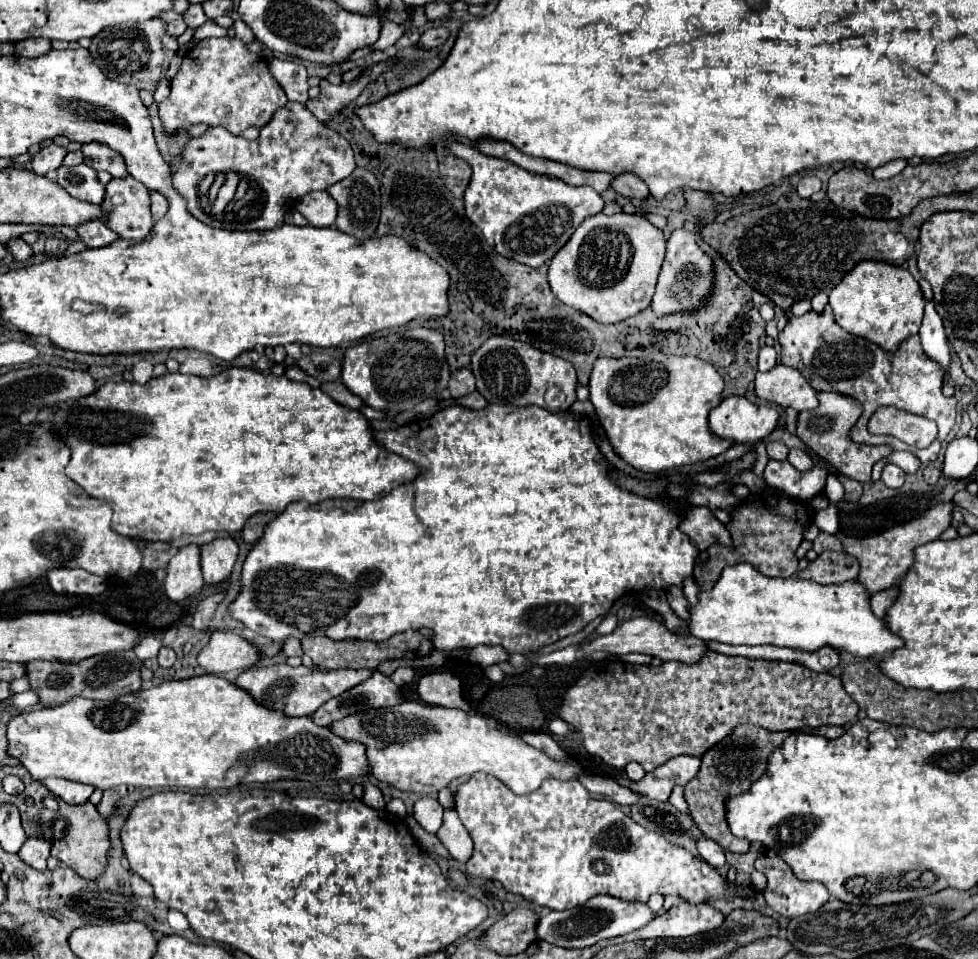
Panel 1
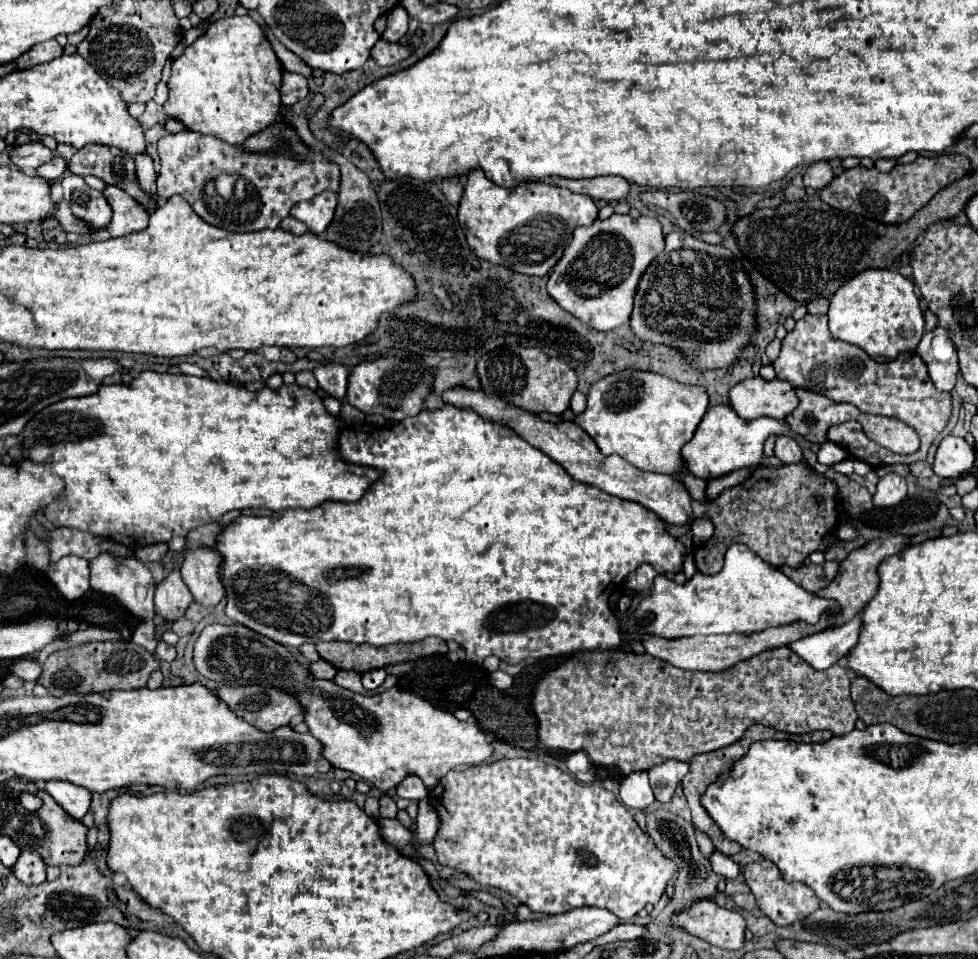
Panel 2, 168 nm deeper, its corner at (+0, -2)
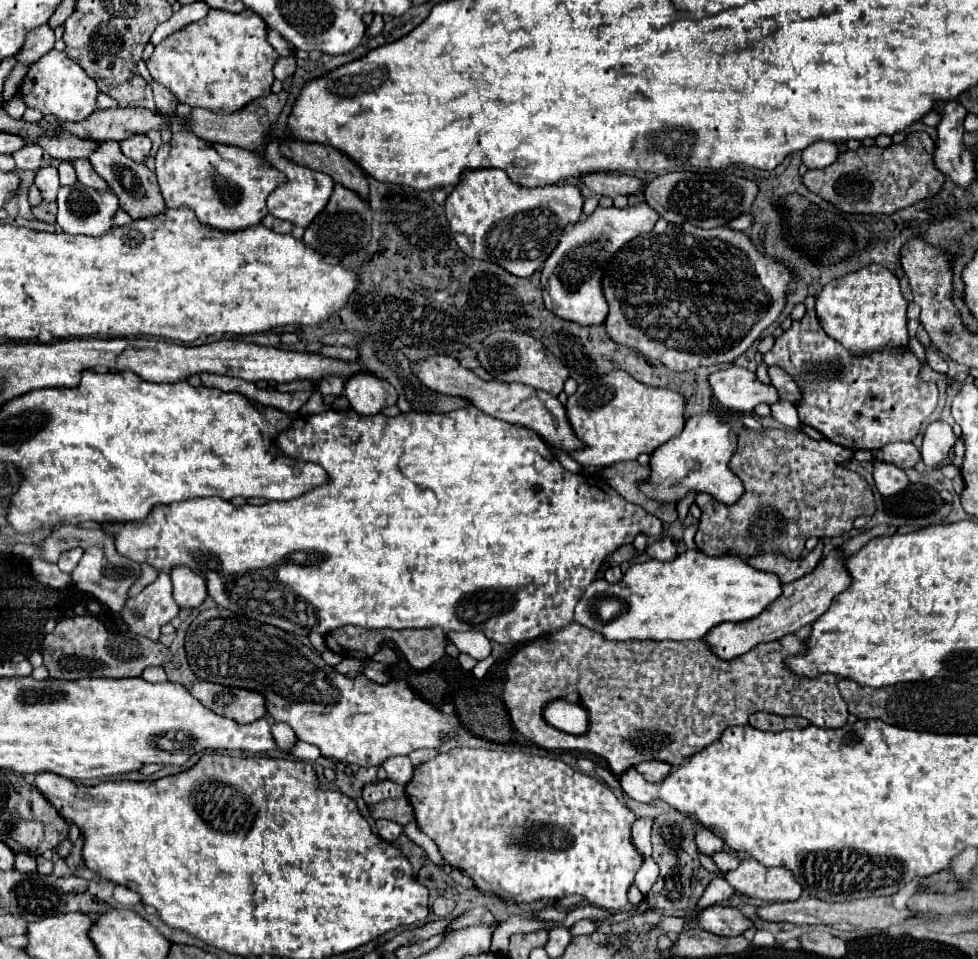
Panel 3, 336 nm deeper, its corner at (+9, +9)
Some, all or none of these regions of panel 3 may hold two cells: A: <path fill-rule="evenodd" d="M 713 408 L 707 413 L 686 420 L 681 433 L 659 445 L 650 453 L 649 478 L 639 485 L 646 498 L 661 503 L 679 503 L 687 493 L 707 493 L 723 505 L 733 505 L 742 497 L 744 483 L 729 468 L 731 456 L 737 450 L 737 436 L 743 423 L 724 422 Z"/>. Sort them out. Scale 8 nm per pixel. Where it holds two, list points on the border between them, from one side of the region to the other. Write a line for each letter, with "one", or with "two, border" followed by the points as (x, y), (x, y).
A: one

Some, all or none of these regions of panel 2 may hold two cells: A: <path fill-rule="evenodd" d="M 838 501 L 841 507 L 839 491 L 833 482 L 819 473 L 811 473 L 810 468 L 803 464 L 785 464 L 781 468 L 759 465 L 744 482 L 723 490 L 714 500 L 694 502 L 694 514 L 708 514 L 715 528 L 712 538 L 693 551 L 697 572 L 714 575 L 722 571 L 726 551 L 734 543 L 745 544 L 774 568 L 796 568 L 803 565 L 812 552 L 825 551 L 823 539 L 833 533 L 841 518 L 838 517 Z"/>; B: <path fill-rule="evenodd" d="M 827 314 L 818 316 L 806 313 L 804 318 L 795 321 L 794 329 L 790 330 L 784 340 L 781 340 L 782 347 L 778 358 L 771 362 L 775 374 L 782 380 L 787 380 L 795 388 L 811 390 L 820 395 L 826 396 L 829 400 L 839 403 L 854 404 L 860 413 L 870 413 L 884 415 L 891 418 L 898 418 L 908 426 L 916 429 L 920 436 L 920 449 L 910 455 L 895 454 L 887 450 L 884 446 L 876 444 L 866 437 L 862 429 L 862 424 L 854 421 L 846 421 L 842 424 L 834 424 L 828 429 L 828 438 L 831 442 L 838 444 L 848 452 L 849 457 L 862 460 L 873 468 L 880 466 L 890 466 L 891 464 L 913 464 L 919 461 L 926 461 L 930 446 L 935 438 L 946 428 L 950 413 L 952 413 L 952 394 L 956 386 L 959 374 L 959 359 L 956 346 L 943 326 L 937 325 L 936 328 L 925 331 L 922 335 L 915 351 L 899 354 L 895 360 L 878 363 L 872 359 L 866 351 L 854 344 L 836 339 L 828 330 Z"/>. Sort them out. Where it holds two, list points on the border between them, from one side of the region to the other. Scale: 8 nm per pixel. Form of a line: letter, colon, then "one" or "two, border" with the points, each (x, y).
A: one
B: two, border (914, 351), (926, 366), (931, 382), (939, 390), (952, 392)

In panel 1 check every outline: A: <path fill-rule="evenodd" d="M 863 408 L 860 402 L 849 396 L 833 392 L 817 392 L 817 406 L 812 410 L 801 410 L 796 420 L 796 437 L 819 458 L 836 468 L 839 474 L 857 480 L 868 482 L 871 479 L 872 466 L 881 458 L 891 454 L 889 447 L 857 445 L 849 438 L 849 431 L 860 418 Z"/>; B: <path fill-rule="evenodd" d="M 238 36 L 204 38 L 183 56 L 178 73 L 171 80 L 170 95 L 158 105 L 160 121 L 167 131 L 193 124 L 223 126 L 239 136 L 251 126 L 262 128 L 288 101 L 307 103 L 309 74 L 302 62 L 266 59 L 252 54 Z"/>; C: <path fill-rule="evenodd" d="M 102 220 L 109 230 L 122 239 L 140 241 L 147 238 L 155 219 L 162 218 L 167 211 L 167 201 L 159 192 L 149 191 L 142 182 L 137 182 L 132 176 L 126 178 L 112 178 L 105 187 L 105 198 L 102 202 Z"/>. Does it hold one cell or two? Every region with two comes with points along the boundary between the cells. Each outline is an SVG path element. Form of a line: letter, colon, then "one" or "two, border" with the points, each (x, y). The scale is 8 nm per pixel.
A: one
B: two, border (268, 60), (269, 71), (283, 89), (288, 100)
C: two, border (150, 191), (150, 212), (155, 218)

